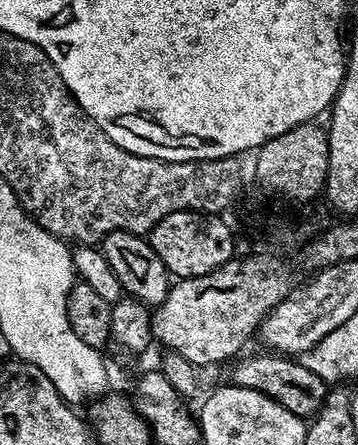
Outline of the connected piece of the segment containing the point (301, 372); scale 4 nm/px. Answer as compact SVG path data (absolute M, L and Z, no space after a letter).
M263 352L264 354L252 354L249 358L240 356L231 363L231 385L250 388L270 396L286 412L294 412L294 416L305 420L315 418L316 413L322 408L324 397L330 389L329 383L323 382L310 368L306 368L295 357L285 356L279 352Z

